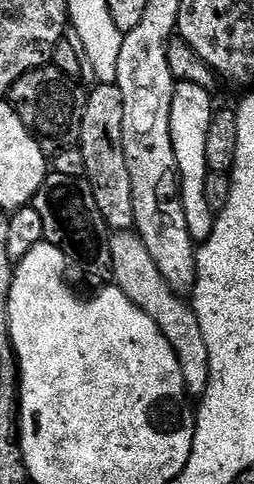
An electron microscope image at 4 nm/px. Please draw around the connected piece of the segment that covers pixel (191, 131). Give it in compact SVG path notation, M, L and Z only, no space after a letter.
M177 82L173 88L171 100L171 140L175 144L175 160L181 173L181 199L183 212L187 216L187 232L191 232L194 243L200 244L211 236L215 212L207 204L205 181L210 174L207 164L207 128L215 113L214 95L199 88L199 84Z

